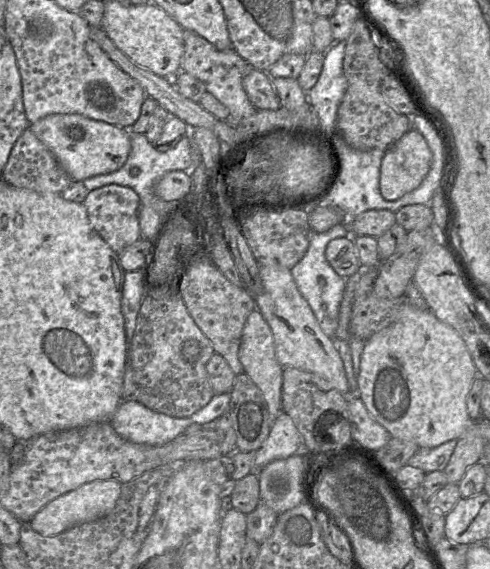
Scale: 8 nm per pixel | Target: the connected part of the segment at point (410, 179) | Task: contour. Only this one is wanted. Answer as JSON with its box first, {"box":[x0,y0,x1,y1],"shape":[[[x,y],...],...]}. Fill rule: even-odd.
{"box":[379,129,432,201],"shape":[[[410,129],[385,151],[379,178],[382,197],[388,201],[394,201],[418,188],[428,174],[431,163],[432,151],[426,139],[416,129]]]}

